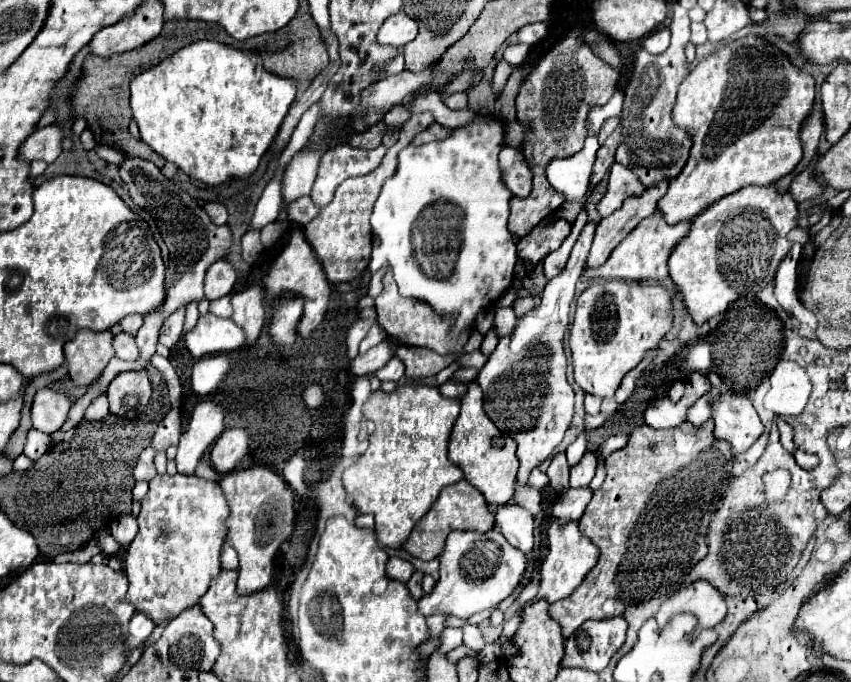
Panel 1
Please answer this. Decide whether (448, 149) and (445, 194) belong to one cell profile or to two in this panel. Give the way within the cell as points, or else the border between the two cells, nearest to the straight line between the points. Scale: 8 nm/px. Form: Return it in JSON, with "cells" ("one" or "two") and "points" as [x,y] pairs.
{"cells":"one","points":[[443,172]]}

